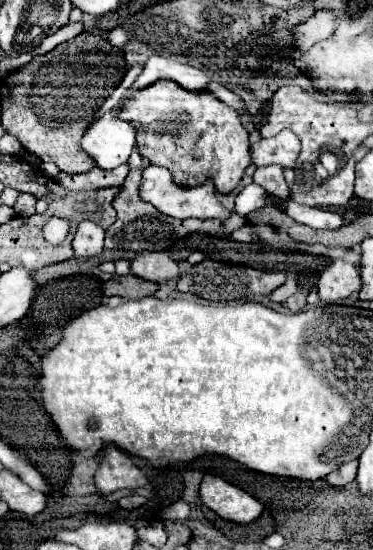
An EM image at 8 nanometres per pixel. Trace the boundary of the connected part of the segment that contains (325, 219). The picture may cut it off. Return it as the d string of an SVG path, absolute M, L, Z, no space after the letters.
M293 198L287 200L287 208L285 212L301 224L307 224L311 228L321 228L321 230L335 230L341 228L345 224L343 216L337 214L335 210L329 208L309 208L303 204L297 204Z

